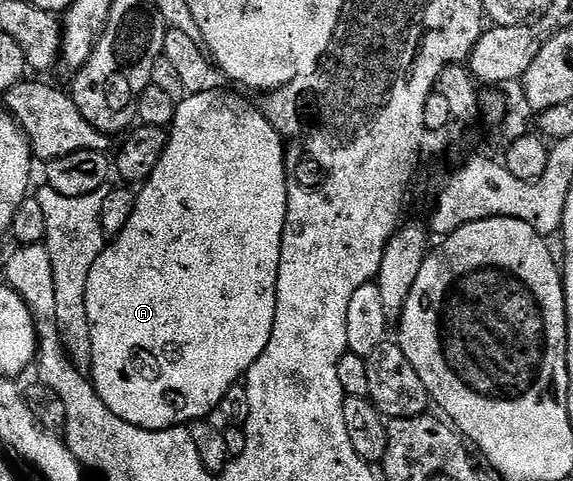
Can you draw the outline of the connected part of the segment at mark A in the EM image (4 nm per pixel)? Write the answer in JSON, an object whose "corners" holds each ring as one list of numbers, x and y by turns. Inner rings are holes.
{"corners":[[211,91,209,93,192,93,183,96,177,102,174,110,174,124,169,126,168,140,156,167,152,171,150,178,141,182,134,198,134,210,132,219,120,231,118,236,107,244,106,248,96,259,92,267,92,275,88,275,88,291,86,292,86,311,88,313,88,323,90,324,90,363,92,366,92,380,94,389,100,395,100,399,112,412,120,419,124,419,130,425,135,425,141,429,173,429,175,427,186,427,191,423,209,418,210,414,217,410,218,404,224,398,229,388,239,384,243,380,242,376,249,374,254,368,256,359,264,355,264,347,268,347,268,339,272,339,272,327,276,313,276,287,278,286,278,272,280,271,280,251,282,250,282,232,286,226,286,204,288,195,286,194,286,150,284,148,284,138,274,130,272,123,267,119,265,112,254,105,249,105,242,97,237,97,234,93,227,91]]}

